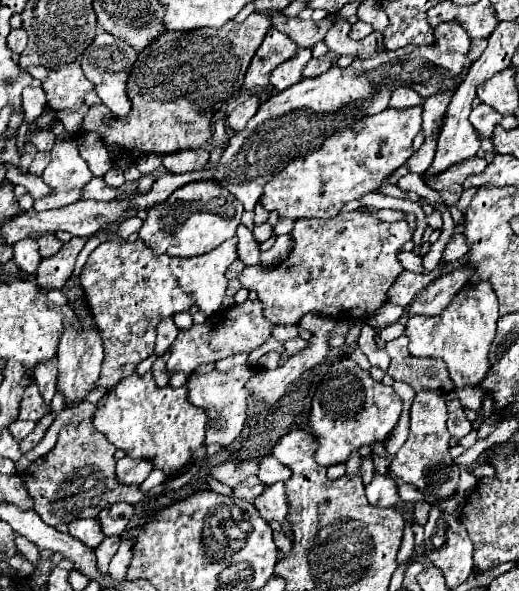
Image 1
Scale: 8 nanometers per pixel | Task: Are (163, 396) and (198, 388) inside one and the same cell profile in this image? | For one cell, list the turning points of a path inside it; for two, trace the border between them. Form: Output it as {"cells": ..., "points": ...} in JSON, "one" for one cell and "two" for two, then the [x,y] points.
{"cells":"two","points":[[186,385],[188,389],[186,398],[195,407],[205,410],[208,417],[209,427],[207,427],[204,440],[204,446],[206,446]]}

